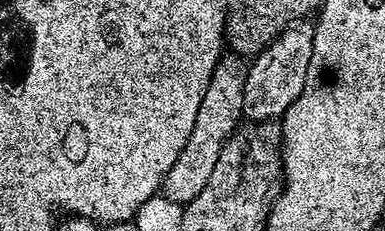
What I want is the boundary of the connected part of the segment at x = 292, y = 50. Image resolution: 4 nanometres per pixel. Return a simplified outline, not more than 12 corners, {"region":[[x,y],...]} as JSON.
{"region":[[297,22],[248,64],[243,115],[276,120],[302,94],[313,25]]}

